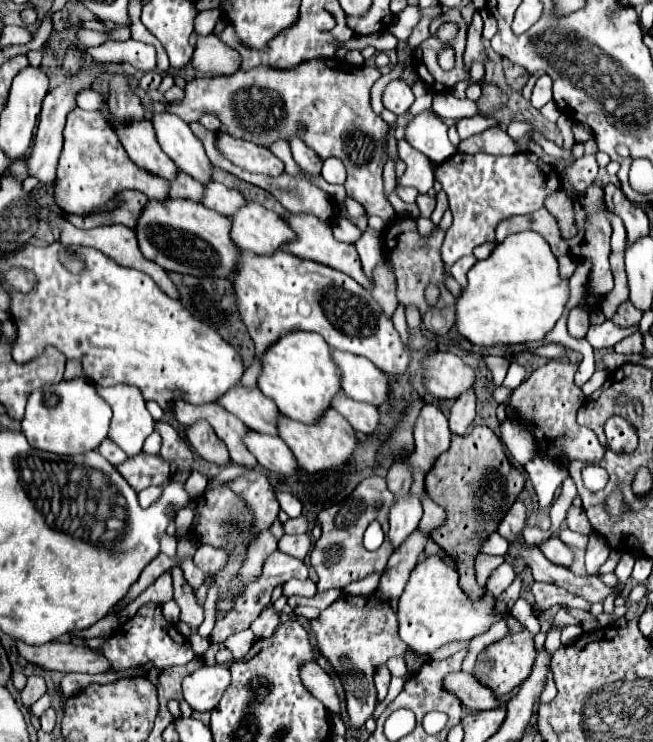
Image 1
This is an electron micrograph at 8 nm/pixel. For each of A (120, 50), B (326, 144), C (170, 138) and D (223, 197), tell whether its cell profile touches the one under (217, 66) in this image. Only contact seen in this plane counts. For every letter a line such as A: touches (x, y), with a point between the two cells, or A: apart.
A: apart
B: touches (227, 74)
C: apart
D: apart

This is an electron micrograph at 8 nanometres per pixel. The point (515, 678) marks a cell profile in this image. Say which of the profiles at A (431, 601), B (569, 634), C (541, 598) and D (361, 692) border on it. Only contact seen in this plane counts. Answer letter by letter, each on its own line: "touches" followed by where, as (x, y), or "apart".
A: touches (516, 633)
B: apart
C: apart
D: apart

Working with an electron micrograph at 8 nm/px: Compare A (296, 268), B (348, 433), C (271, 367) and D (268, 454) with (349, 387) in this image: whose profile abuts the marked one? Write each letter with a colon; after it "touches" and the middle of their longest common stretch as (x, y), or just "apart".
A: touches (363, 356)
B: apart
C: touches (339, 369)
D: apart

